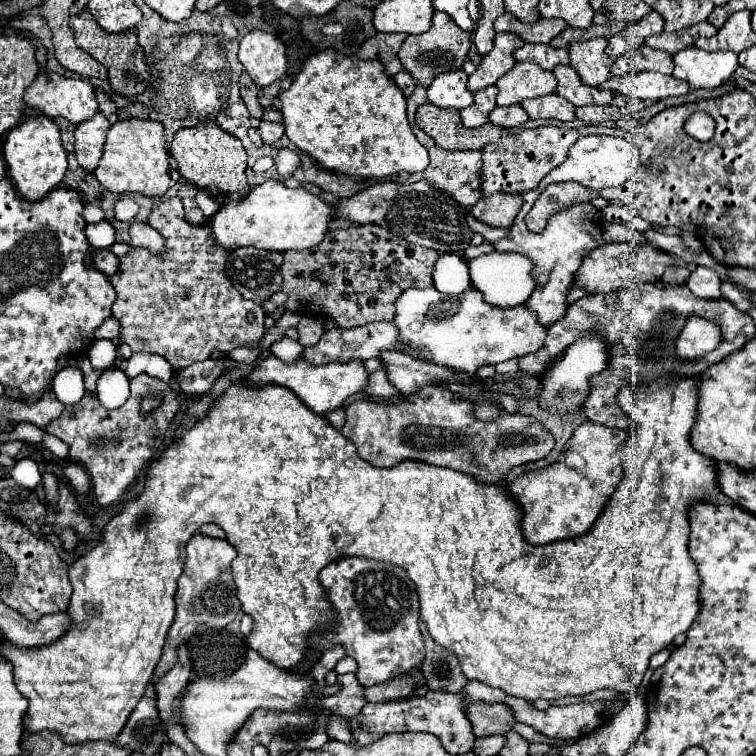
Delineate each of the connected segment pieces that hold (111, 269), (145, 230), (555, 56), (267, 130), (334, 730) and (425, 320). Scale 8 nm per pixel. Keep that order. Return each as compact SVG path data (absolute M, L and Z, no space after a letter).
M101 249L93 255L93 265L105 273L105 275L113 275L117 273L117 265L119 265L119 259L109 251L109 249Z
M133 221L131 225L129 225L129 229L127 229L127 233L129 233L129 245L131 247L147 247L149 251L153 251L153 253L157 253L157 255L161 255L163 251L165 251L165 239L153 229L153 227L149 227L147 223L141 223L141 221Z
M525 43L521 49L515 51L517 61L533 61L541 65L543 69L551 71L559 63L569 63L569 51L567 49L553 49L549 45L535 45L535 43Z
M261 121L261 137L263 143L275 143L277 139L281 139L281 135L285 133L285 125L283 123L269 123L269 121Z
M329 717L329 737L341 743L353 743L353 735L349 733L349 725L343 717Z
M407 289L397 299L397 315L393 323L401 331L403 341L411 345L413 355L437 365L453 367L473 375L481 365L497 365L501 361L519 359L543 347L547 327L527 307L493 309L485 305L475 289L451 301L447 295L431 289Z

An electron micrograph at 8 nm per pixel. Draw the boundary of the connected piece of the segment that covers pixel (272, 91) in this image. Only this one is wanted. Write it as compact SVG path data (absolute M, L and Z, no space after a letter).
M273 83L273 85L265 87L265 89L261 89L261 91L259 91L259 101L261 101L261 105L263 105L265 109L267 109L267 107L271 107L271 105L273 105L273 101L277 99L279 91L281 91L279 83Z

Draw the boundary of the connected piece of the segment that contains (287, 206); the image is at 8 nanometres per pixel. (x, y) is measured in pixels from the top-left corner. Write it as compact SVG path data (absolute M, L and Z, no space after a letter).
M265 181L237 205L223 205L207 223L213 229L219 245L227 249L253 245L259 249L273 249L283 253L289 249L311 249L319 245L329 229L333 213L333 205L325 203L319 195L313 195L303 187L289 189L277 181Z

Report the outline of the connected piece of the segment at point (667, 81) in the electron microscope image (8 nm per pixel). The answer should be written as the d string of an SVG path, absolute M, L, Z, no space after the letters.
M627 73L621 77L609 77L601 89L609 89L615 93L659 101L665 97L677 97L685 95L689 91L687 81L675 79L673 75L661 75L661 73Z

